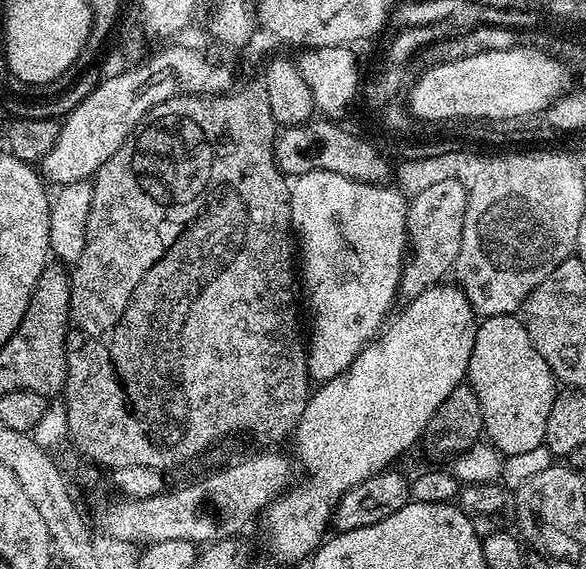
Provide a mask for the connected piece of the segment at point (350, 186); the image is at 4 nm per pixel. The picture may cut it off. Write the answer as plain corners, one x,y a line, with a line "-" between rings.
328,170
305,172
291,183
290,222
300,249
300,288
306,291
306,304
314,323
314,333
308,336
306,357
311,381
325,382
346,372
362,349
383,331
391,315
390,307
394,296
396,300
402,266
408,256
408,200
397,187
386,187
390,186
365,184

